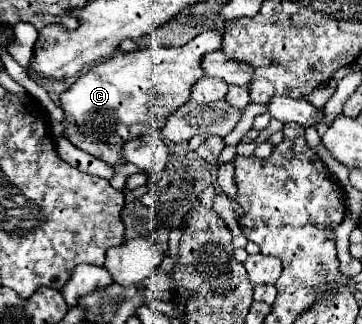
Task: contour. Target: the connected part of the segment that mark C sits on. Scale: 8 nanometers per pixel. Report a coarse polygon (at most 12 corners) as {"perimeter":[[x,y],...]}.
{"perimeter":[[222,33],[98,63],[64,137],[109,165],[190,99]]}

